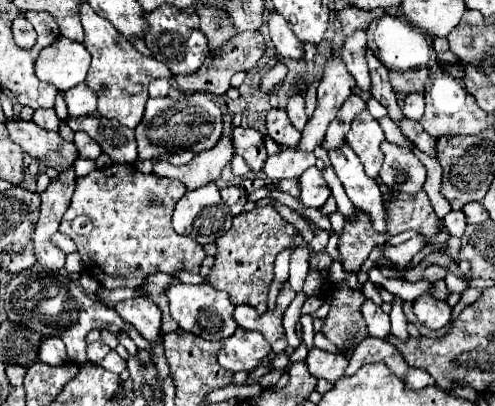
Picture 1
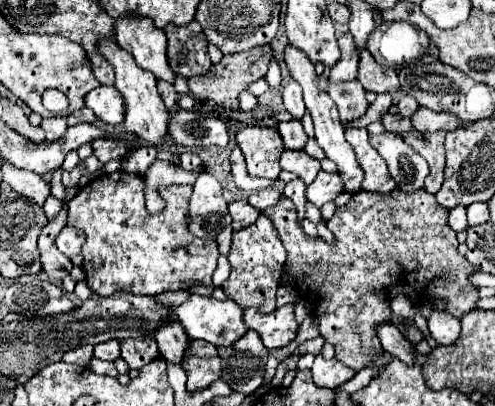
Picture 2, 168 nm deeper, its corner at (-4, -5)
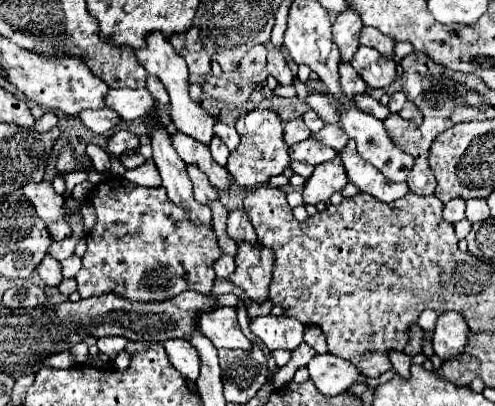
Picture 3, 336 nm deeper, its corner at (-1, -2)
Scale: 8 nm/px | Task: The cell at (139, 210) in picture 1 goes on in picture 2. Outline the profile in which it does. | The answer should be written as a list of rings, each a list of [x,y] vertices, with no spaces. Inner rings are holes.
[[[126,171],[104,173],[74,195],[68,203],[68,223],[86,233],[82,267],[86,283],[96,295],[110,297],[118,291],[132,295],[158,295],[164,291],[188,289],[196,283],[212,283],[220,253],[216,241],[198,239],[186,229],[190,191],[192,187],[182,185],[158,187],[158,193],[166,201],[166,209],[160,215],[150,215],[144,207],[142,177]]]

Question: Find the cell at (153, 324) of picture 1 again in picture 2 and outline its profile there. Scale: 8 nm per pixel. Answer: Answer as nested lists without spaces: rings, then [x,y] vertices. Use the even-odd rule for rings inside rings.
[[[170,319],[170,323],[166,323],[166,327],[162,327],[162,331],[154,331],[152,339],[156,341],[160,355],[170,361],[170,363],[180,363],[184,357],[184,351],[188,347],[188,337],[182,331],[182,325],[174,319]]]

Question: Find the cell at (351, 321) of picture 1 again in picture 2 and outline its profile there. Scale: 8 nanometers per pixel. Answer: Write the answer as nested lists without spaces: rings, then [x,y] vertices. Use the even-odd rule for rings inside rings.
[[[394,189],[390,195],[360,191],[352,195],[328,221],[328,229],[336,235],[334,247],[308,237],[300,229],[290,199],[282,199],[264,213],[274,221],[288,251],[290,285],[312,305],[320,335],[334,345],[336,359],[354,371],[364,369],[374,355],[382,353],[376,325],[390,319],[390,297],[404,293],[414,303],[440,297],[448,301],[446,311],[458,319],[472,311],[478,301],[478,291],[468,281],[468,271],[474,271],[474,267],[456,251],[458,239],[448,227],[448,211],[424,189],[414,193]]]

